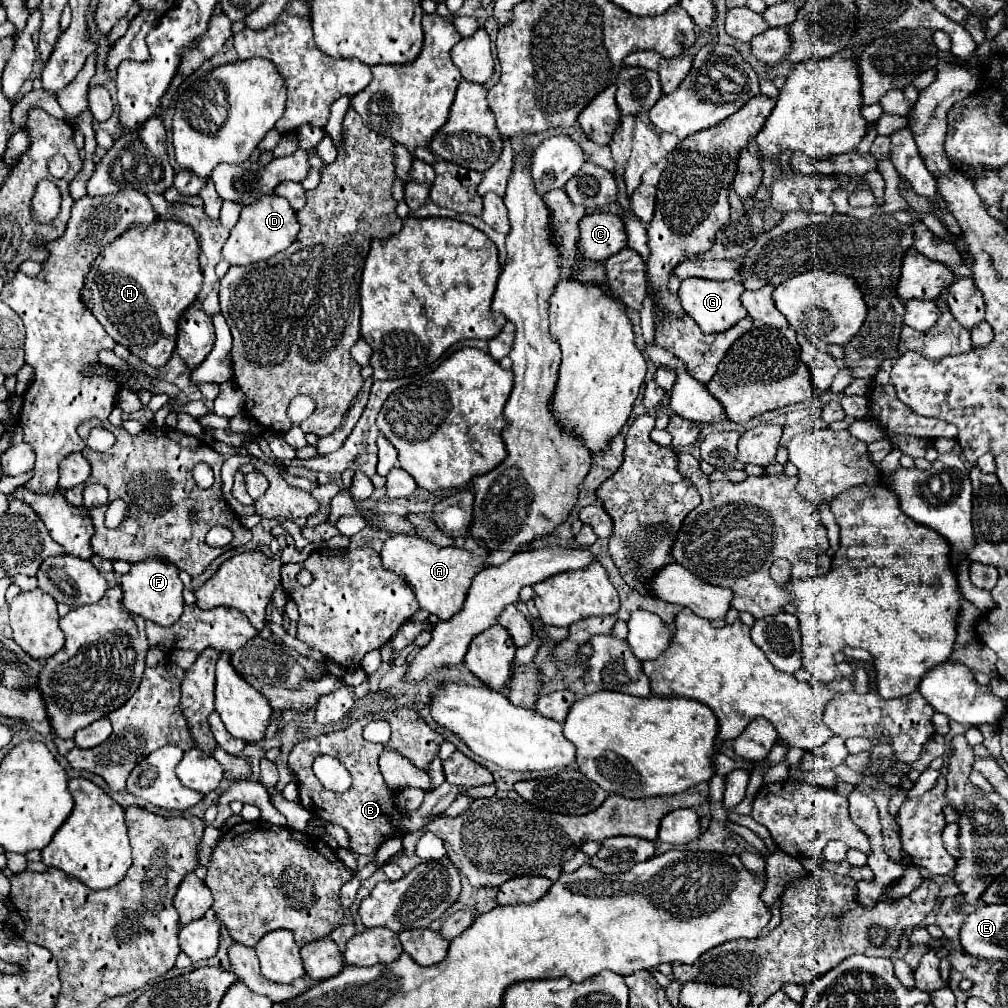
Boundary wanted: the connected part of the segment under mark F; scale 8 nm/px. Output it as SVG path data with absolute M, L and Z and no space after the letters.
M147 558L131 564L131 570L121 578L121 588L127 610L145 620L153 620L159 626L171 626L183 614L183 582L179 578L179 568L163 558Z

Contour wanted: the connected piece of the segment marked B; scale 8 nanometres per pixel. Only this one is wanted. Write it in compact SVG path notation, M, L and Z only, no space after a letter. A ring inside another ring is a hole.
M363 716L359 720L355 720L349 728L339 730L339 732L331 732L331 734L321 734L313 740L305 740L299 742L291 754L289 754L289 768L295 776L295 782L299 786L299 802L305 810L311 812L311 816L317 816L323 822L331 822L331 824L339 824L341 828L345 828L345 832L349 834L349 842L351 842L351 850L355 854L373 854L377 852L377 848L403 832L403 812L397 808L397 796L399 790L397 788L389 788L381 776L379 770L379 754L383 752L383 744L373 744L367 742L363 738L363 728L365 724L371 720L373 716ZM317 756L333 756L337 758L351 774L353 784L347 792L339 794L333 790L327 790L317 776L313 774L313 760Z

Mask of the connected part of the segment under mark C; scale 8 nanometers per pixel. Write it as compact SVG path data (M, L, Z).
M607 212L587 214L579 222L579 240L575 246L581 260L605 262L609 256L627 246L623 222L619 222L619 216Z

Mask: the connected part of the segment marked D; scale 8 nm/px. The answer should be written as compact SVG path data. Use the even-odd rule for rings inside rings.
M277 194L273 196L263 196L259 202L245 206L241 210L239 222L233 226L225 246L223 246L223 260L227 260L233 266L247 266L253 262L267 260L275 256L277 252L283 252L289 248L299 232L299 222L295 218L295 210L289 206L289 202Z

